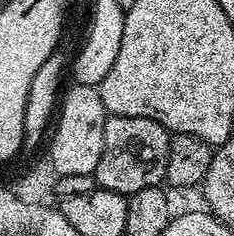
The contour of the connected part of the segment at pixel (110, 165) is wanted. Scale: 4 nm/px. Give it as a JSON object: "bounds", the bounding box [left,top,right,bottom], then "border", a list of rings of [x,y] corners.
{"bounds":[94,114,171,197],"border":[[[107,114],[104,125],[104,153],[96,165],[94,177],[103,191],[120,193],[127,197],[140,193],[140,189],[159,186],[168,169],[168,145],[171,132],[164,125],[148,117],[124,117]]]}

